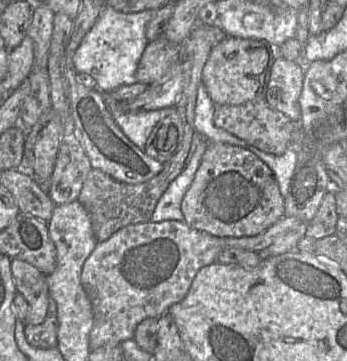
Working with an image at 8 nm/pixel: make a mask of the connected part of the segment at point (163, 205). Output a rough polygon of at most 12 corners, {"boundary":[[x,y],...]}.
{"boundary":[[201,137],[187,166],[159,199],[151,222],[184,221],[181,202],[208,142]]}

